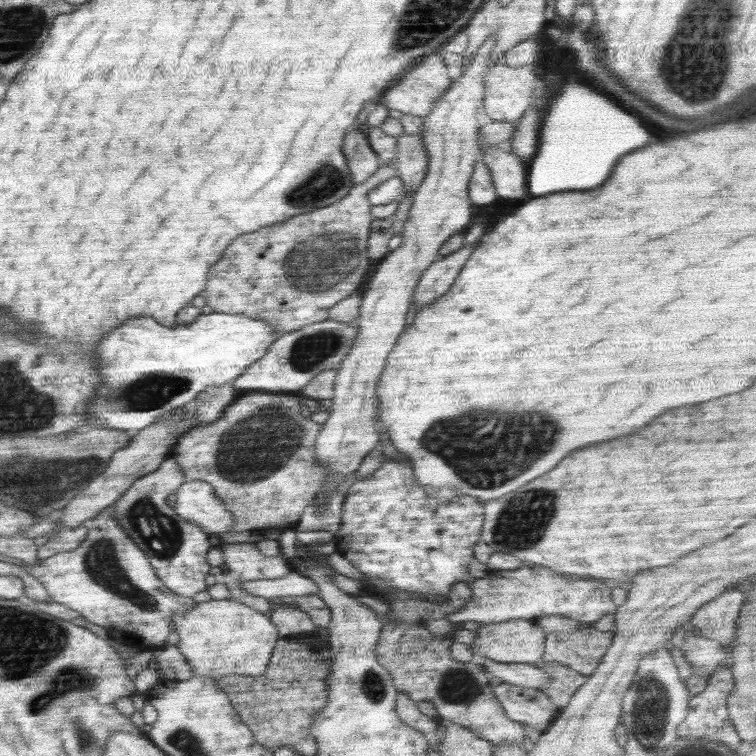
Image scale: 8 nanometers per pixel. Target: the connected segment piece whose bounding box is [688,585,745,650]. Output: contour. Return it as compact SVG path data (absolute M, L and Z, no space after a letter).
M740 585L726 589L724 594L714 598L713 601L706 602L702 605L692 617L688 624L688 629L694 630L697 636L709 638L709 640L716 640L726 650L729 648L730 640L733 640L733 633L735 628L741 622L739 612L745 601L744 594L740 591Z

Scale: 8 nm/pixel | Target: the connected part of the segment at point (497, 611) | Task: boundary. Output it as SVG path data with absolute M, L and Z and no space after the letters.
M523 564L515 570L492 571L483 578L472 579L469 585L472 591L469 604L446 616L453 623L462 624L473 620L482 625L490 625L514 619L536 622L540 617L558 614L583 626L593 624L600 617L614 615L617 611L617 606L610 597L611 589L606 587L604 580L564 575L552 571L550 567Z

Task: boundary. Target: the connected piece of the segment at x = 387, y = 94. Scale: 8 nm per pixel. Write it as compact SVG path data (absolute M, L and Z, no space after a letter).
M430 54L400 76L395 84L383 93L381 103L386 105L389 110L398 110L402 114L428 116L432 112L436 100L440 100L440 96L448 90L450 84L452 84L452 79L448 75L442 55Z

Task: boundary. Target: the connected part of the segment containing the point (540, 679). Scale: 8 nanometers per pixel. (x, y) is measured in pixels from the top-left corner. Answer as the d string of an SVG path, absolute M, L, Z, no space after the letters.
M484 658L484 662L479 666L493 677L500 678L502 683L506 682L524 688L536 688L543 691L545 684L550 681L548 674L529 663L510 664Z

